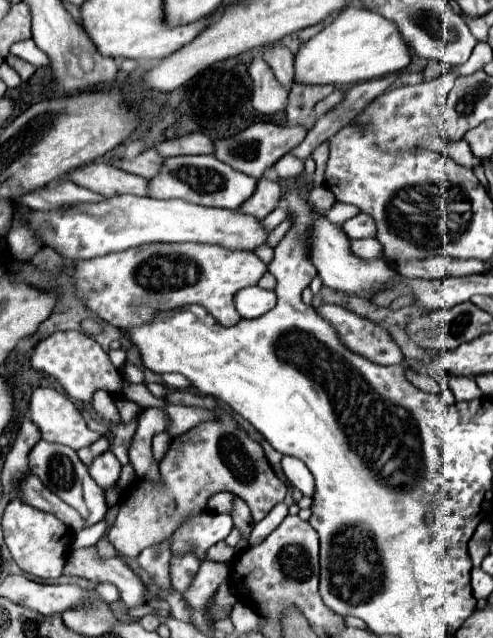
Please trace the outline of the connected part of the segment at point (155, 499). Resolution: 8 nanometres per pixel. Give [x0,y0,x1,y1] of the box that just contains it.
[108,391,286,557]

